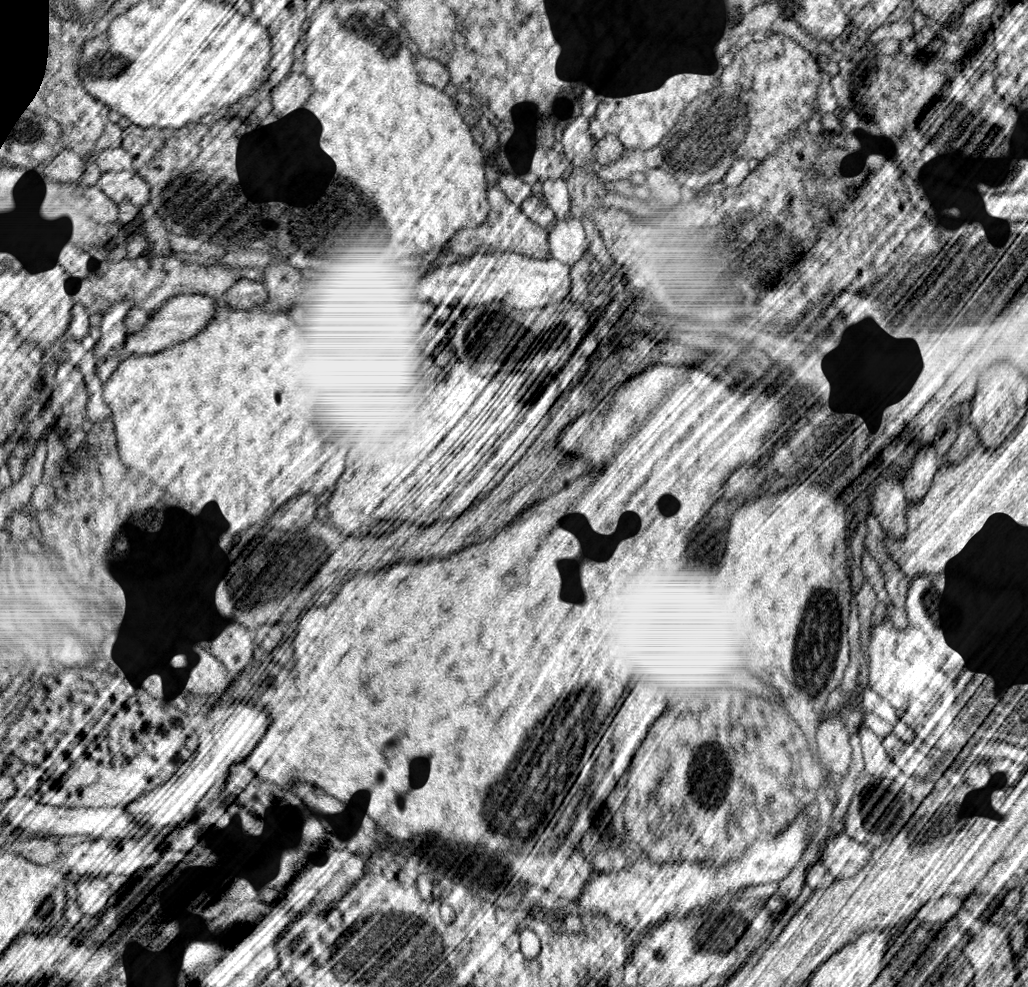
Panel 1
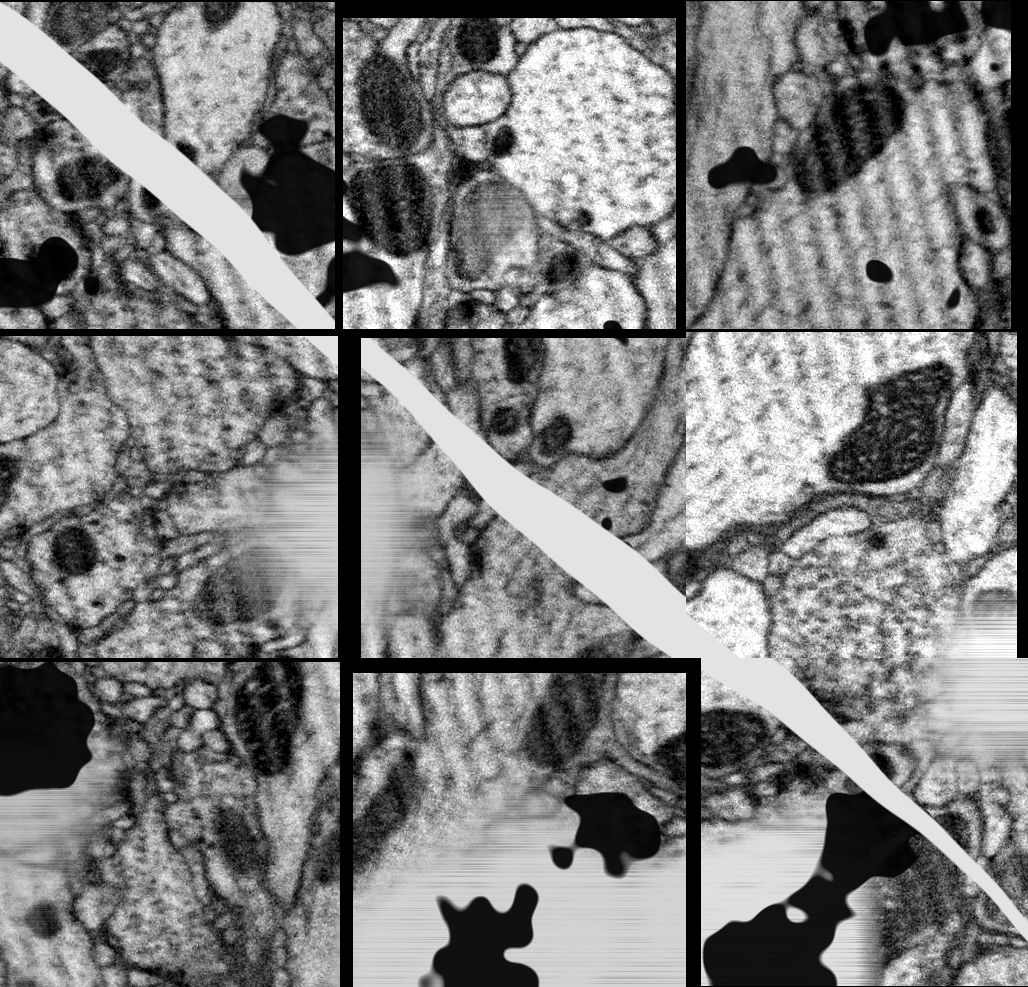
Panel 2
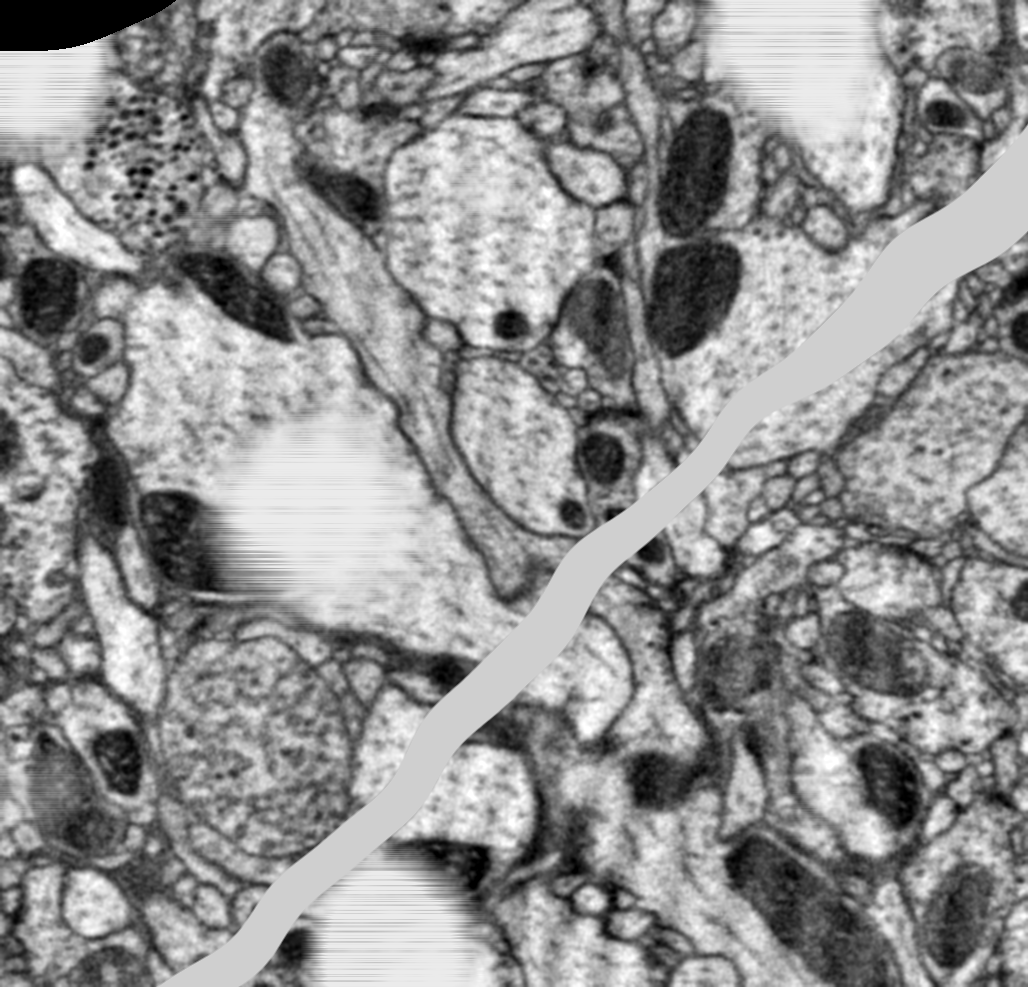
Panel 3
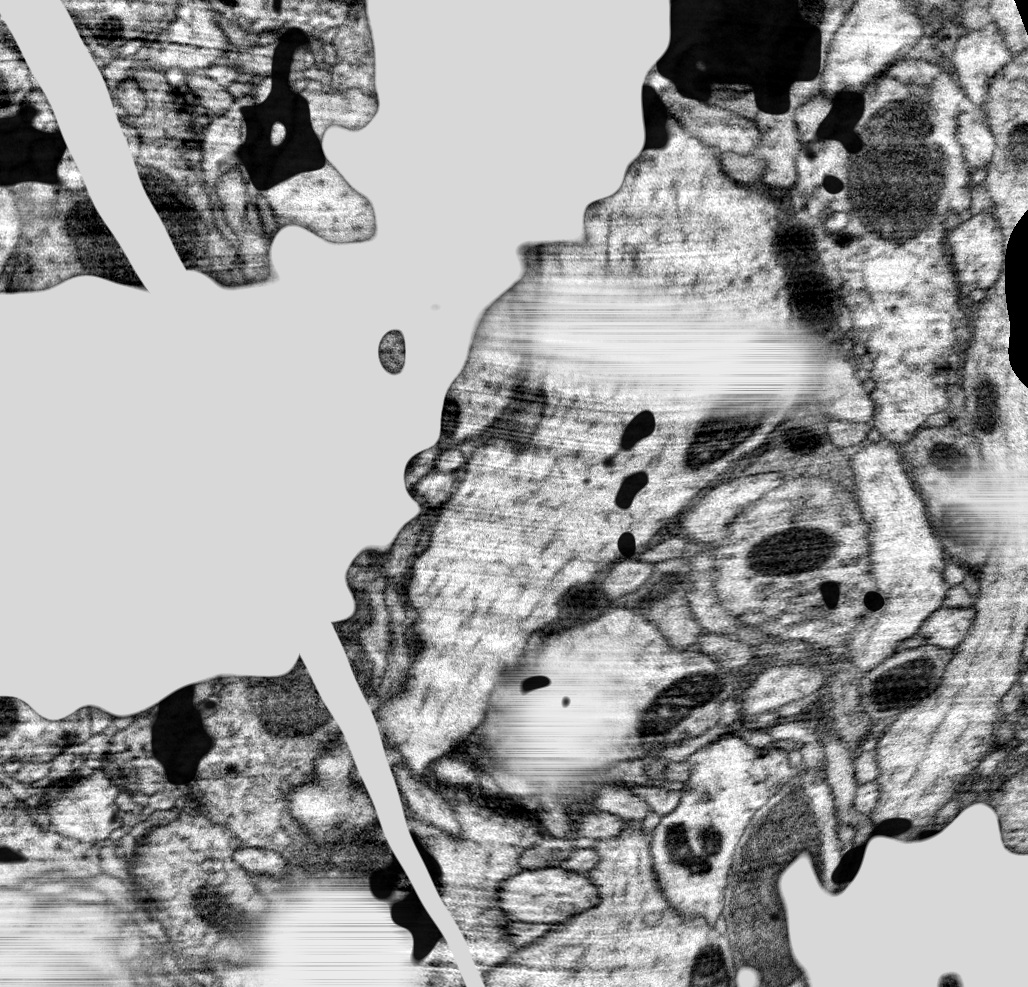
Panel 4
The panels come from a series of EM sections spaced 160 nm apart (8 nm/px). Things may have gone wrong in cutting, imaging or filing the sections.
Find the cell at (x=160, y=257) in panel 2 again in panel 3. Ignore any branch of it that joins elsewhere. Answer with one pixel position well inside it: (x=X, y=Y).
(x=894, y=382)

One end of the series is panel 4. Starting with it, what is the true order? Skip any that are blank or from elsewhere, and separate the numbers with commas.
4, 1, 3, 2

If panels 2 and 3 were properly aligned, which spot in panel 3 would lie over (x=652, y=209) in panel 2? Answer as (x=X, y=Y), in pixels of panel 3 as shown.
(x=438, y=310)

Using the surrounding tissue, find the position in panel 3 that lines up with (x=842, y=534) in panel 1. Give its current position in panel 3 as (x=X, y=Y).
(x=534, y=873)

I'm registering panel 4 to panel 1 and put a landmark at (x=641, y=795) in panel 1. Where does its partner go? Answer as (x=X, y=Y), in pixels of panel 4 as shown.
(x=783, y=486)

